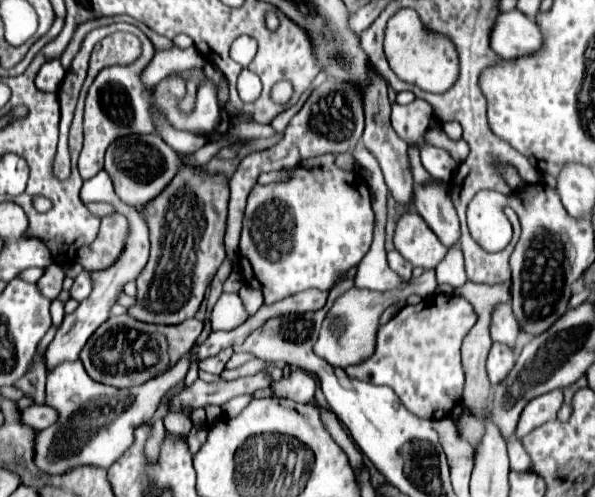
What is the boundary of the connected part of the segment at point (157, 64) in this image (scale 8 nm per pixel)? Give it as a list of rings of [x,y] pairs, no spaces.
[[[173,46],[171,50],[165,50],[165,52],[157,52],[153,56],[153,60],[145,66],[145,70],[141,72],[143,76],[143,84],[147,88],[155,88],[167,74],[175,72],[175,70],[187,70],[187,68],[193,68],[193,66],[203,66],[205,60],[203,56],[197,52],[197,48],[187,48],[187,50],[181,50],[177,46]]]

